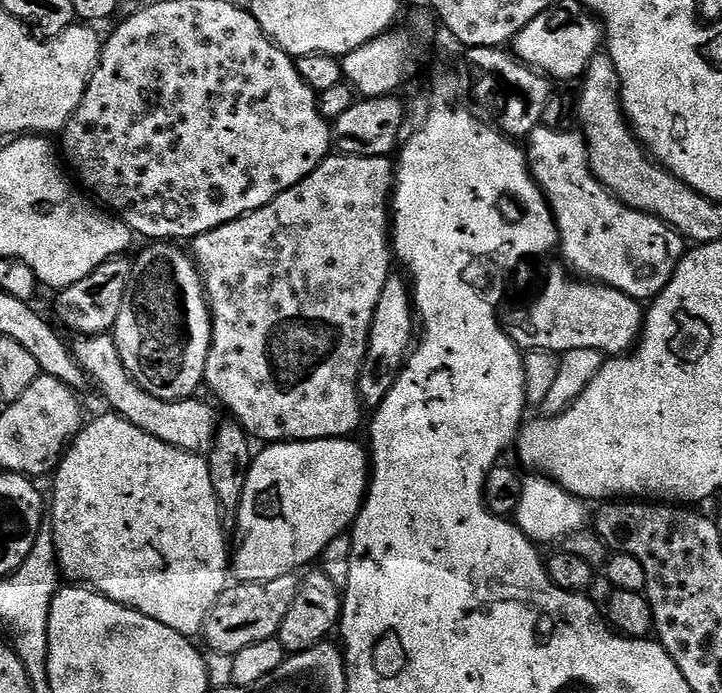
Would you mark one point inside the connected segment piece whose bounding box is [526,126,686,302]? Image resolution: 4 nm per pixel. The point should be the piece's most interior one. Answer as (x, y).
(603, 240)

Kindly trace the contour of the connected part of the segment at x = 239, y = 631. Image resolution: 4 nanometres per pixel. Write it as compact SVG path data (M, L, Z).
M293 574L282 578L270 578L270 582L236 582L225 588L218 602L210 610L204 622L202 640L213 652L237 656L254 642L266 642L279 637L282 618L286 618L290 606L300 589L301 577Z

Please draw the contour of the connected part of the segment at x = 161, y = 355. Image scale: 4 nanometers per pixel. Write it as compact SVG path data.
M152 242L141 250L132 260L132 273L130 274L130 286L126 286L126 298L122 298L122 310L118 310L118 322L114 329L114 339L118 346L118 354L122 354L122 362L126 370L137 380L154 398L163 400L187 400L195 397L199 388L204 384L204 371L206 370L206 358L212 349L212 310L208 306L208 294L204 290L204 277L200 275L200 269L193 257L187 251L184 252L176 242Z

